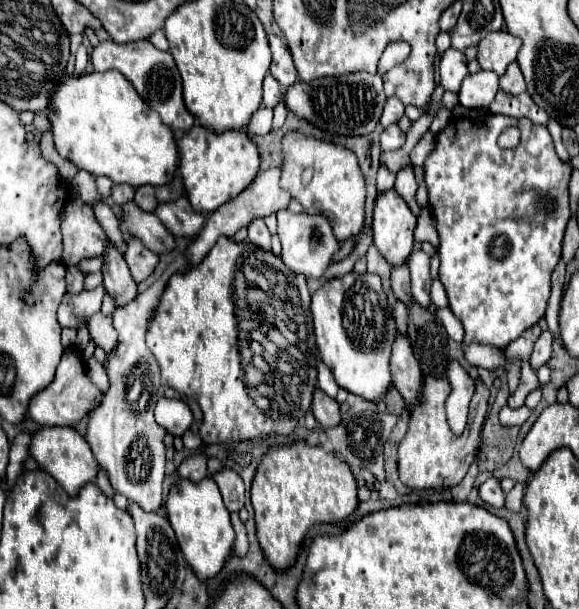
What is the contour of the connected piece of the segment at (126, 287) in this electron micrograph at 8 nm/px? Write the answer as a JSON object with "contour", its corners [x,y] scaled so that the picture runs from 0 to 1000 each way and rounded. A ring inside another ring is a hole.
{"contour":[[[195,397],[185,401],[178,414],[178,470],[181,476],[202,489],[206,502],[216,502],[237,486],[237,466],[226,460],[223,440],[216,433],[212,417],[199,407]]]}

